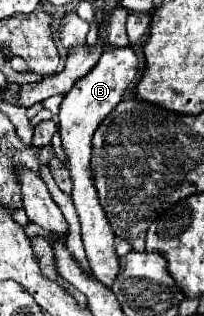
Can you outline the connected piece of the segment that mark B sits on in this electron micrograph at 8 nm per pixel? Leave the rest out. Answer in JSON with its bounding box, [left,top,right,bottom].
[60,42,140,288]

